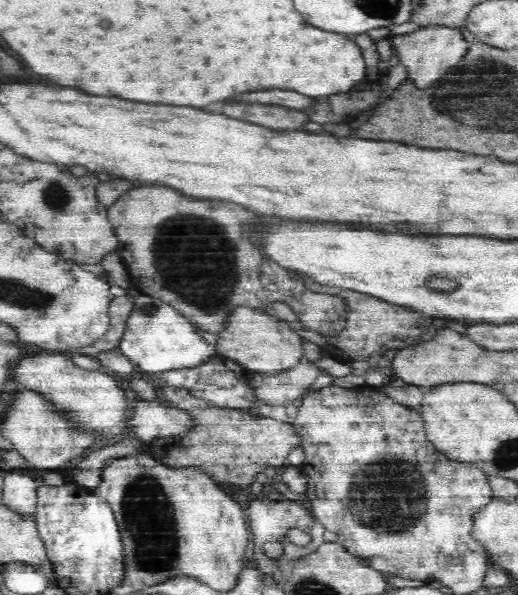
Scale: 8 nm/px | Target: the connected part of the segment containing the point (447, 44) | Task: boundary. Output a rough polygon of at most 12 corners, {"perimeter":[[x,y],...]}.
{"perimeter":[[428,25],[394,35],[392,48],[418,88],[443,78],[469,43]]}

